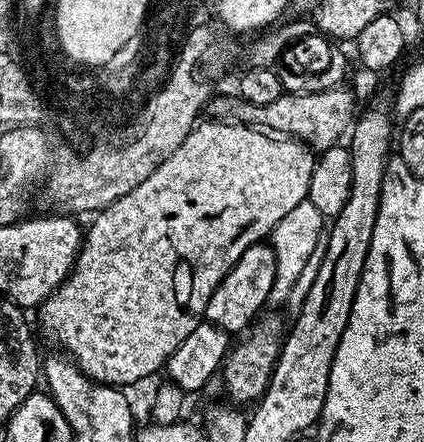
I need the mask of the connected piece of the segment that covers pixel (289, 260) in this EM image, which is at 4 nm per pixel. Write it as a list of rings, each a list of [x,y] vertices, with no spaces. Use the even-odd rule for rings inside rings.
[[[308,200],[296,204],[296,208],[292,208],[292,212],[288,212],[280,224],[276,224],[272,245],[276,256],[276,284],[270,293],[269,305],[273,307],[287,302],[291,311],[296,312],[304,304],[308,288],[312,288],[316,281],[316,272],[320,272],[320,260],[324,260],[324,219],[316,204]]]

